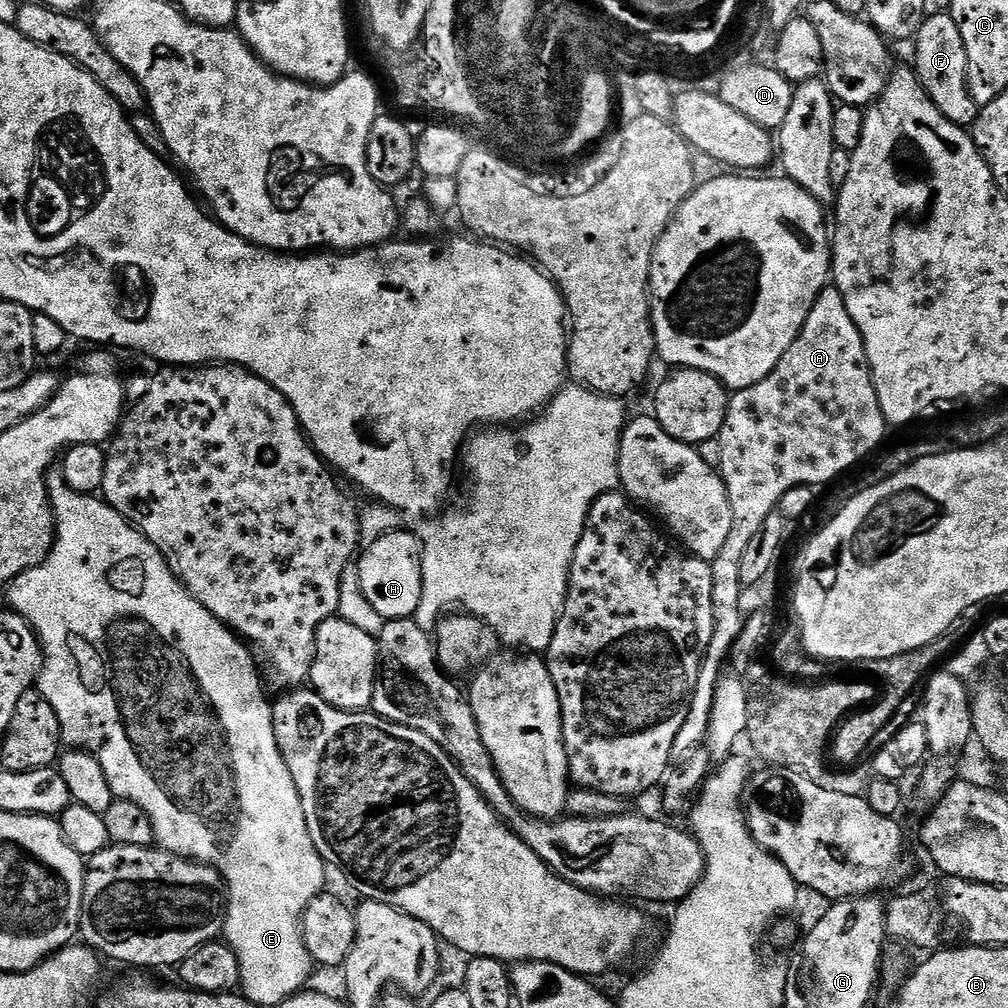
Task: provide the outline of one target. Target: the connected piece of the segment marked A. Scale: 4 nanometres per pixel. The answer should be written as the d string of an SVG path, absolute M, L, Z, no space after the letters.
M834 286L824 288L818 294L814 306L810 306L810 314L806 314L806 322L798 338L794 338L790 350L782 354L782 362L778 362L778 366L774 366L774 370L769 376L762 378L762 382L733 391L728 401L726 418L718 437L722 446L722 462L718 471L730 498L732 525L718 558L710 562L714 586L714 634L710 638L710 646L704 651L704 661L700 663L698 682L694 686L688 717L686 722L682 722L682 730L678 730L674 746L668 751L668 759L673 765L685 764L692 755L701 751L707 741L716 683L725 671L724 663L728 660L728 651L731 653L735 649L740 637L742 553L746 551L746 546L750 546L754 534L762 530L771 512L779 509L780 499L782 494L786 494L786 490L830 483L835 476L840 476L847 468L854 467L867 452L874 451L883 442L884 428L886 429L886 421L878 402L878 394L874 390L874 378L870 362L866 358L862 334L854 318L850 318L846 302L838 289Z

